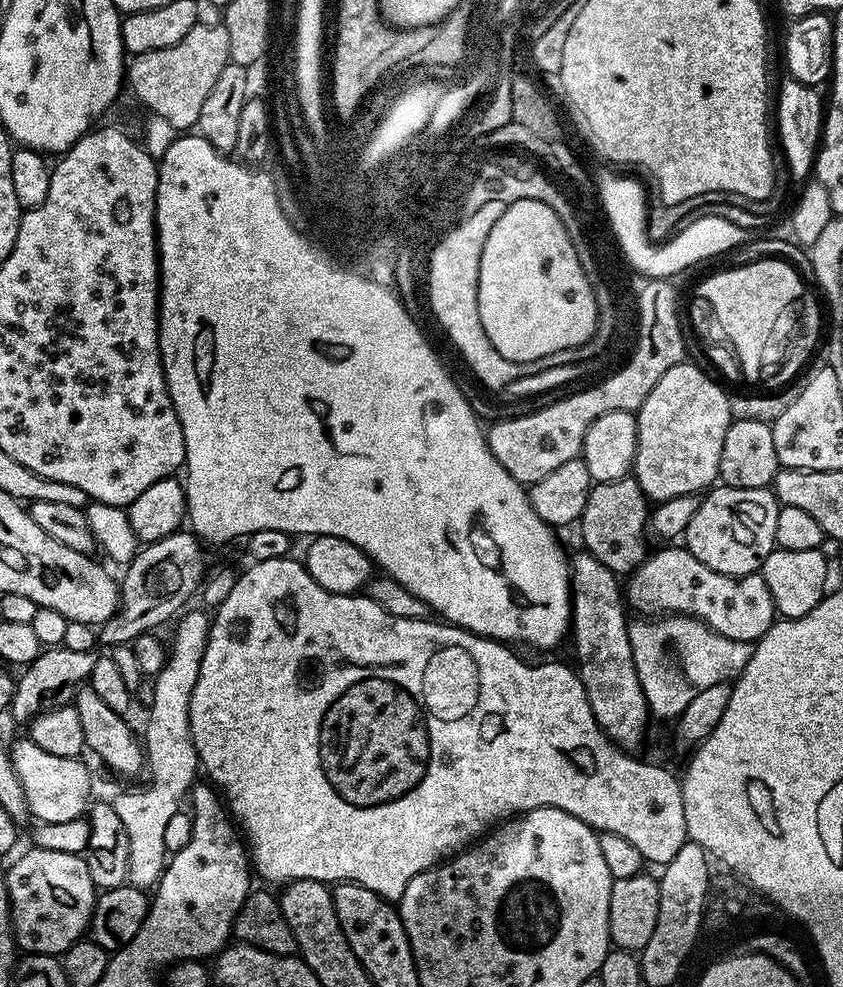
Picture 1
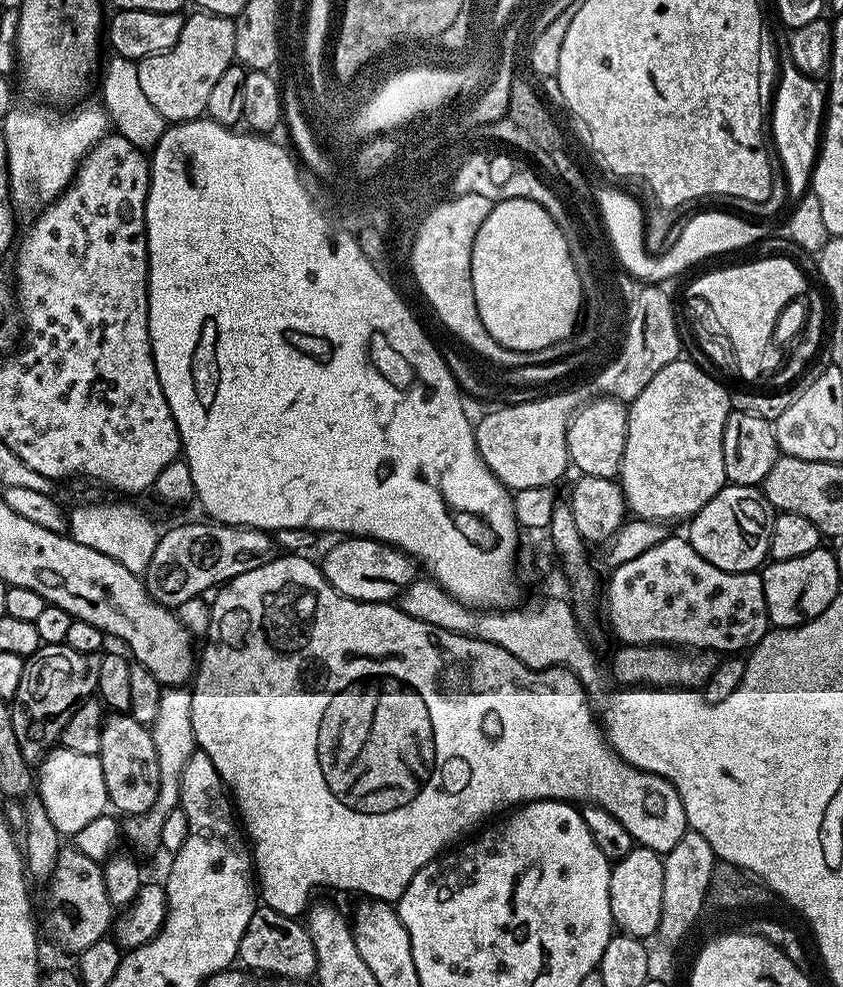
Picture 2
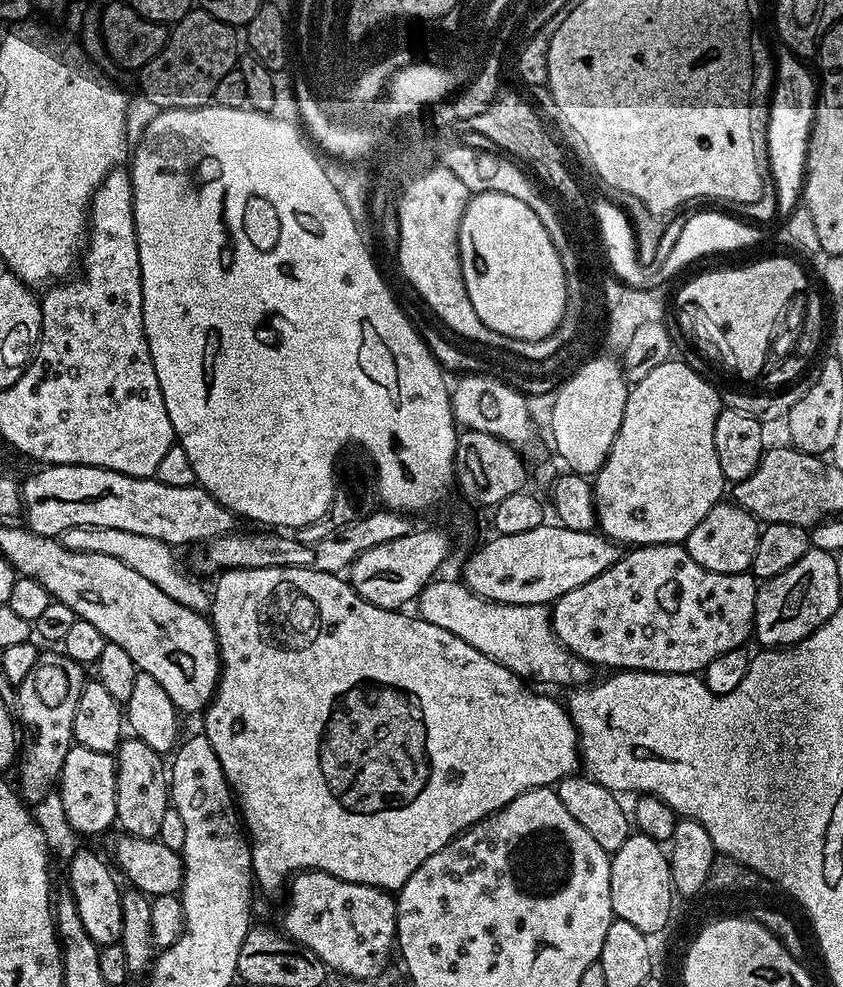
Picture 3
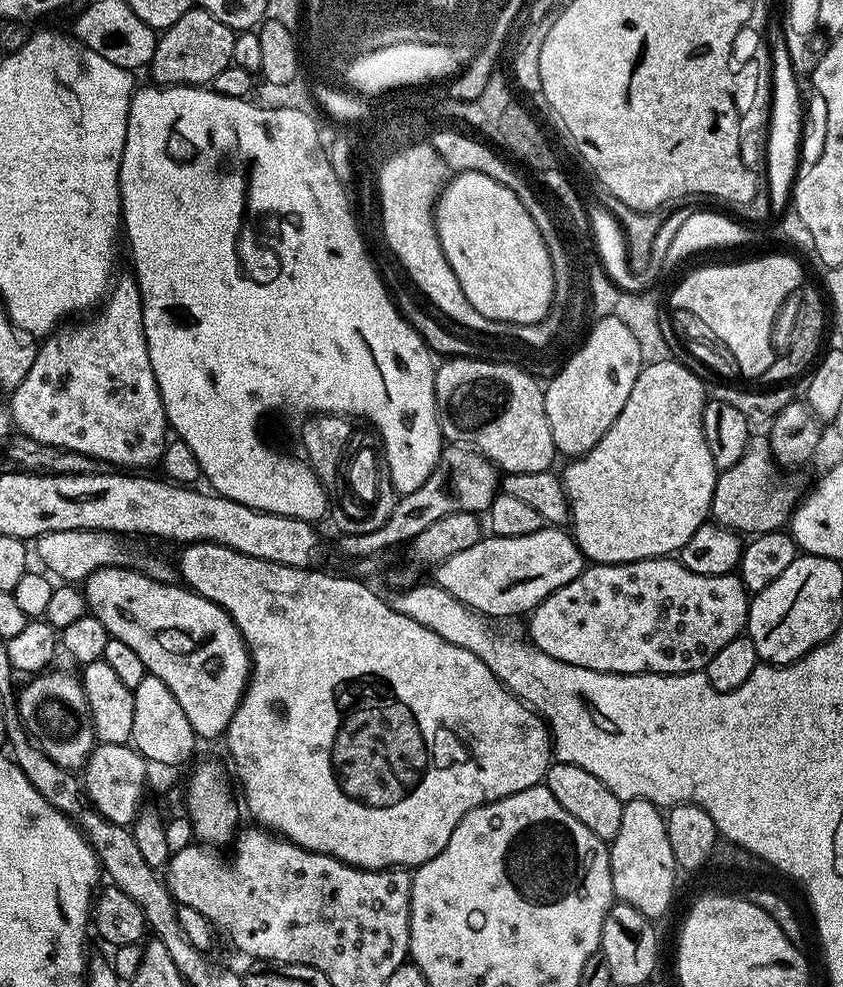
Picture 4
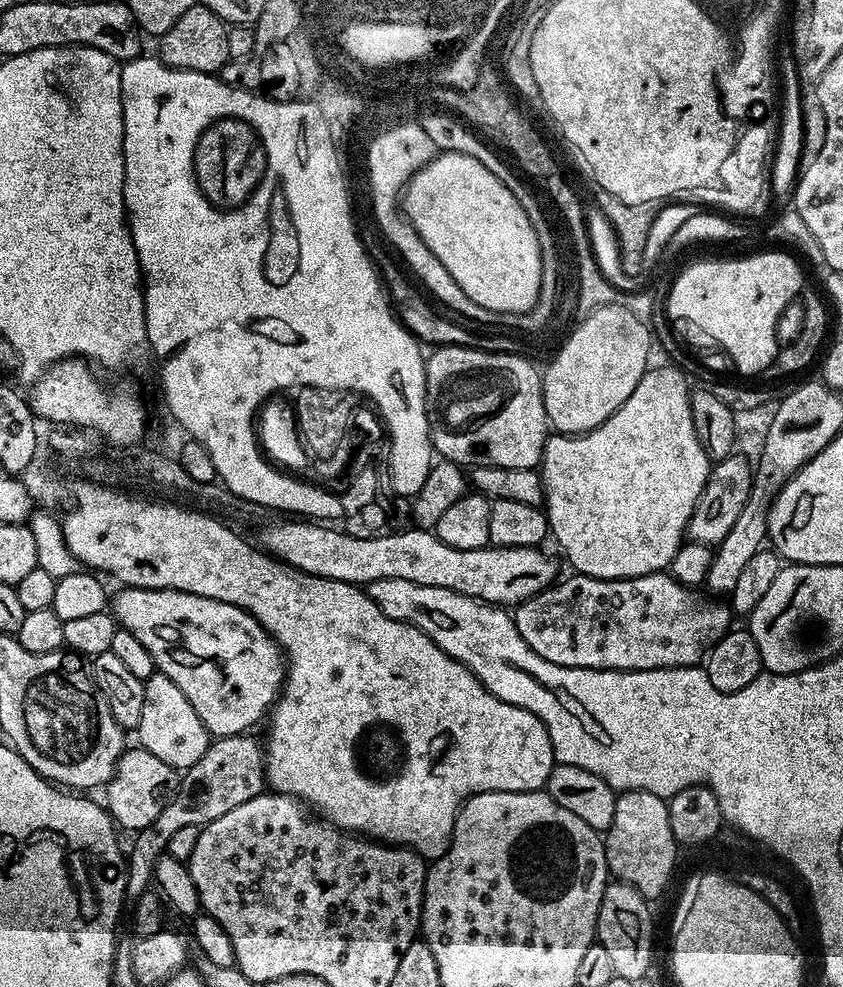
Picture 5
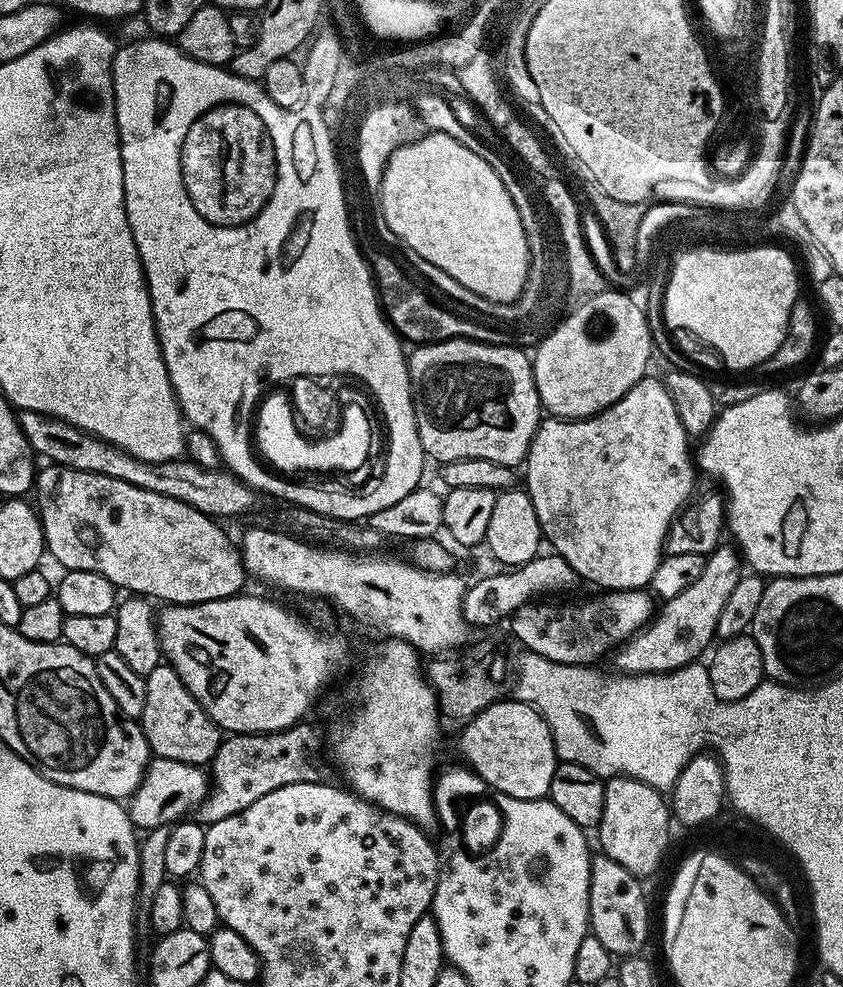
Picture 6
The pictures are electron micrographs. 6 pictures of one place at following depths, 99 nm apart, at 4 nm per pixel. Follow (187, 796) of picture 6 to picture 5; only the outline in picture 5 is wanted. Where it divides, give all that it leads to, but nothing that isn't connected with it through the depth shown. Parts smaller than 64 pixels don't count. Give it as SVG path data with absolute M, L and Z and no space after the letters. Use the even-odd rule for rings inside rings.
M129 747L120 755L116 764L116 772L106 785L108 815L121 829L139 830L150 826L162 810L176 797L176 789L180 787L180 776L177 769L166 766L162 758L154 758L145 748Z

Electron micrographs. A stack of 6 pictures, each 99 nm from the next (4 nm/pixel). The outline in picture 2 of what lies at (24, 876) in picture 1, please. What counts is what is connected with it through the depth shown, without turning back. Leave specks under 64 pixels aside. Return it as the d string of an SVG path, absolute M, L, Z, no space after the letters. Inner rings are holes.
M75 846L60 849L60 859L50 877L52 897L48 900L48 916L56 936L68 948L80 952L83 948L95 949L100 940L109 935L114 922L114 905L110 902L104 869L97 861L86 858Z

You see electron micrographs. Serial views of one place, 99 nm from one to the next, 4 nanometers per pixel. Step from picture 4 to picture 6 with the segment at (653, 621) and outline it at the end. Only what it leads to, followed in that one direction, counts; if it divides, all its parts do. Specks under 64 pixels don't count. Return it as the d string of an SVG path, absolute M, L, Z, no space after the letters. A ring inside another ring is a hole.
M631 588L625 592L604 590L600 596L588 596L585 600L576 600L573 604L548 604L552 602L529 602L523 604L517 612L512 613L510 625L516 640L527 651L538 654L542 658L550 658L550 662L562 662L563 664L578 664L592 666L604 655L611 653L613 649L624 643L625 640L636 635L642 628L648 627L654 615L653 597L647 591Z

